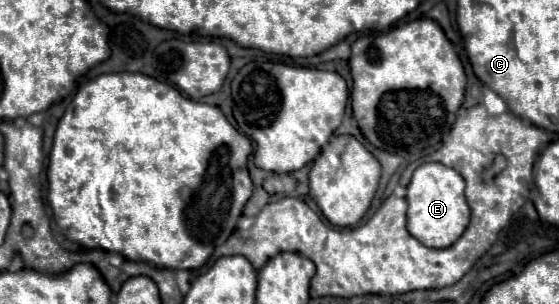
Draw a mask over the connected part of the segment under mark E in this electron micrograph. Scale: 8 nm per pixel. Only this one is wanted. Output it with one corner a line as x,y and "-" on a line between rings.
439,162
421,164
407,186
407,230
423,246
447,248
451,246
469,224
469,206
465,202
465,180
459,172

